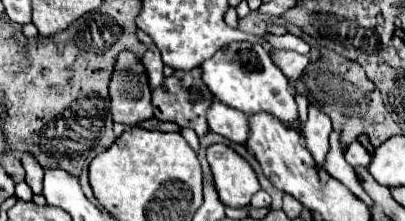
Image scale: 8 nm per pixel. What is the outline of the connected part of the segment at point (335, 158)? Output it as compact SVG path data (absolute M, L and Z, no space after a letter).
M331 131L329 135L329 153L325 157L325 163L323 163L323 169L333 175L335 179L339 179L357 199L361 199L365 205L373 205L371 197L365 193L365 189L361 187L361 183L357 181L355 173L353 173L353 167L347 165L345 157L343 157L343 151L341 151L341 141L339 141L339 133L337 131Z

